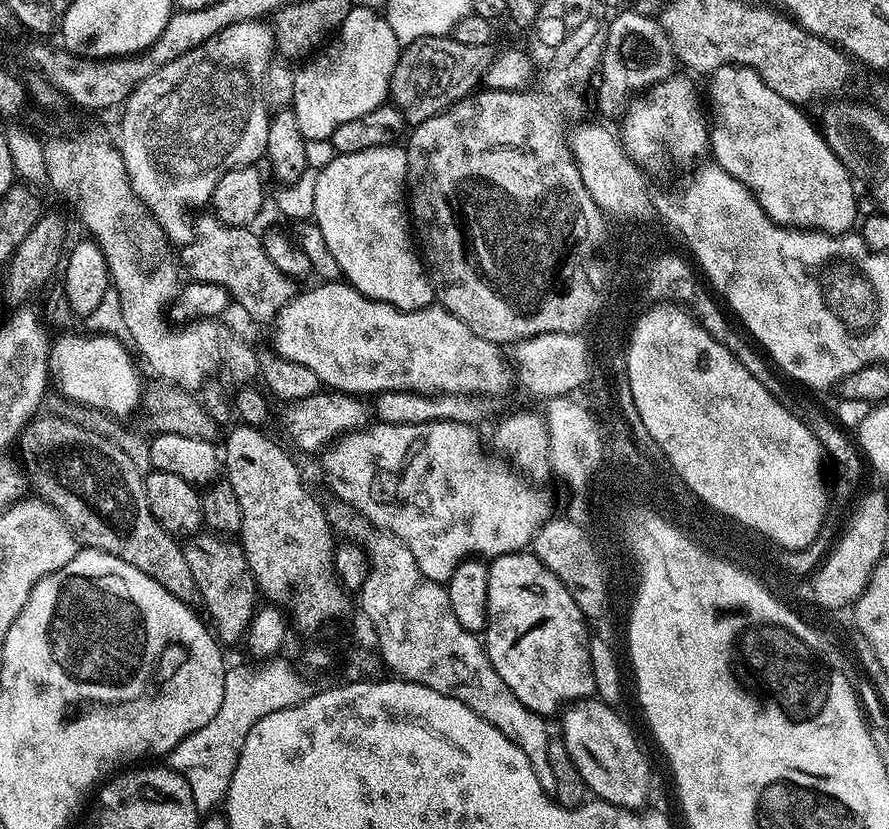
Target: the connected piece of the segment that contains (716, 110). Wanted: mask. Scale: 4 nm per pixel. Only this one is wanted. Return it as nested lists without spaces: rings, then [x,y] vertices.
[[[728,64],[711,73],[710,80],[711,159],[726,174],[742,181],[776,224],[833,234],[851,233],[857,223],[857,185],[852,173],[832,152],[821,129],[817,125],[815,128],[797,105],[774,94],[753,68]]]

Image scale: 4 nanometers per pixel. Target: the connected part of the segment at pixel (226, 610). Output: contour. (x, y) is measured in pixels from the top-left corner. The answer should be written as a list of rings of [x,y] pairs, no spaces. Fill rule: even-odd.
[[[197,534],[183,545],[183,549],[190,565],[195,595],[204,603],[203,615],[217,641],[224,646],[236,644],[239,640],[241,643],[258,607],[256,578],[248,568],[243,549],[215,534]]]

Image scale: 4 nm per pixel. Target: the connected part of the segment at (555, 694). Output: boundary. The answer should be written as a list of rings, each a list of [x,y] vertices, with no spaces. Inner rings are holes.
[[[516,550],[505,551],[505,556],[488,564],[488,626],[482,633],[482,643],[494,670],[498,670],[498,678],[510,686],[514,698],[530,711],[548,718],[551,712],[559,713],[565,706],[587,700],[595,693],[588,649],[590,634],[582,610],[570,598],[570,590],[542,566],[531,550],[512,551]]]

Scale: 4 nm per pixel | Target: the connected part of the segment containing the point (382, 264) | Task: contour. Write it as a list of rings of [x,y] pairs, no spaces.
[[[388,145],[370,152],[346,154],[336,158],[329,165],[317,171],[316,203],[314,204],[312,216],[316,225],[322,230],[322,238],[326,238],[326,246],[330,250],[330,254],[334,254],[334,258],[338,262],[341,277],[351,287],[355,288],[359,295],[371,296],[373,301],[382,304],[394,304],[402,312],[413,312],[419,308],[429,307],[429,304],[433,301],[434,293],[430,287],[430,277],[427,271],[422,270],[421,257],[419,255],[412,256],[412,244],[414,248],[413,233],[411,231],[408,231],[409,233],[404,232],[404,220],[406,224],[406,156],[403,151],[396,152],[396,150],[395,145]]]

